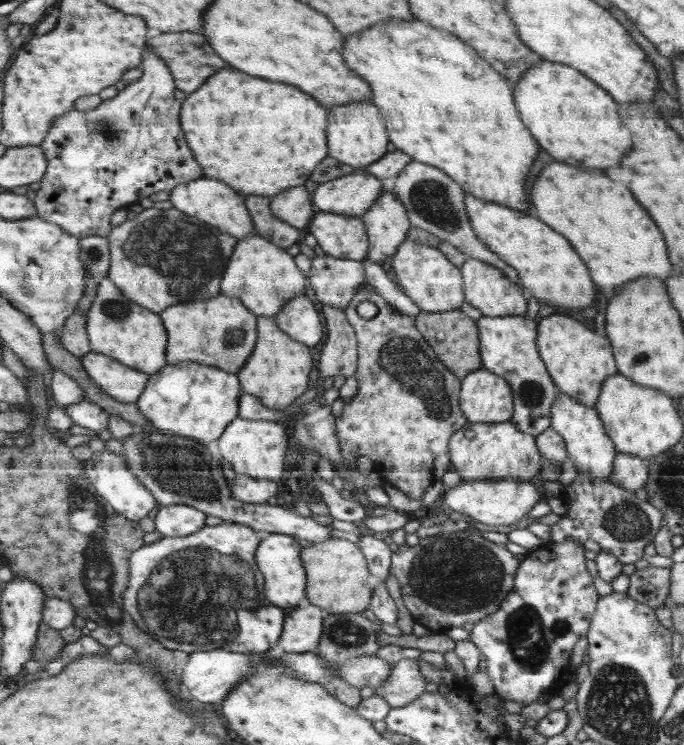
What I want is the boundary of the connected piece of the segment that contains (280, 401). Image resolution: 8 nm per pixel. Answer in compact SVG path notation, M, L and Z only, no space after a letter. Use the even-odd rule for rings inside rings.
M259 316L258 334L262 334L262 342L258 342L254 358L250 358L250 362L246 362L246 370L238 374L238 378L242 378L242 390L259 398L266 408L284 410L286 406L293 405L308 388L312 370L310 350L278 327L275 317Z

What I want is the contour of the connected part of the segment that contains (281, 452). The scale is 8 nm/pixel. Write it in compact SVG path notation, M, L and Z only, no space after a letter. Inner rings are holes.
M237 418L228 426L228 430L218 438L218 448L223 459L232 465L236 474L242 473L252 478L280 481L284 472L286 456L286 432L282 423L270 420L246 420Z

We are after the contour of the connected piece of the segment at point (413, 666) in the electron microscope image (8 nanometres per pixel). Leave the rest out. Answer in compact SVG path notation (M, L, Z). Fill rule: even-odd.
M400 660L393 666L389 681L384 682L375 693L398 708L418 700L425 693L426 680L421 674L421 664L416 660Z

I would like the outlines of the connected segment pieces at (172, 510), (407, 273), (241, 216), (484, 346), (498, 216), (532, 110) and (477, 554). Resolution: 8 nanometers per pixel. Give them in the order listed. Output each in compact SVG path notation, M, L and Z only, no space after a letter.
M182 503L164 506L155 519L156 529L168 537L190 536L205 528L206 515L202 510Z
M406 238L394 253L391 276L406 293L406 296L409 296L418 305L420 311L434 313L460 308L460 304L464 302L465 292L462 292L460 272L461 270L444 258L440 249L436 250L432 246Z
M204 178L181 184L171 192L171 202L175 208L186 212L189 215L201 218L210 222L212 226L218 226L226 234L234 235L238 240L248 237L248 232L252 232L252 222L244 206L244 196L240 196L236 190L232 190L228 184L214 180L214 178Z
M482 315L475 322L480 332L483 368L502 375L502 378L510 378L510 386L514 386L514 418L510 418L510 421L526 434L544 433L552 424L550 414L554 400L557 400L558 390L546 370L541 354L536 350L536 329L526 328L523 315Z
M465 194L466 210L469 218L473 222L474 231L478 238L482 240L494 252L498 258L504 260L509 266L516 268L521 277L521 284L527 290L529 296L534 296L538 300L550 306L566 306L566 308L582 310L592 304L594 300L594 284L590 280L588 268L582 264L578 254L570 248L570 242L566 246L566 238L558 232L554 232L548 224L538 220L538 216L528 216L528 213L502 205L501 203L486 202L480 198L475 198L472 194Z
M542 59L515 83L514 94L526 127L554 160L578 166L580 158L580 168L604 170L630 152L630 130L620 122L614 98L575 68Z
M455 529L420 539L414 546L399 546L391 554L389 574L398 579L402 600L414 623L432 632L439 632L452 627L462 627L464 624L474 626L493 616L504 602L504 598L513 592L513 580L517 570L518 560L504 546L491 542L490 538L482 537L479 532Z

